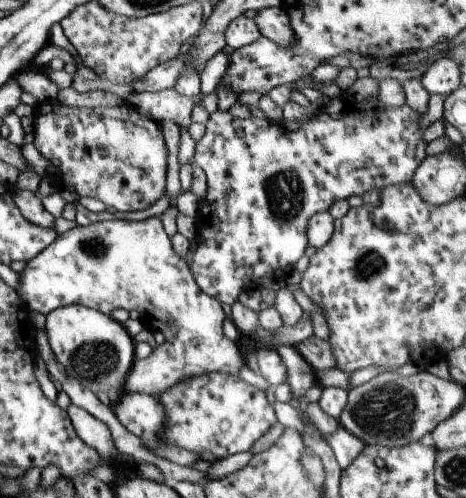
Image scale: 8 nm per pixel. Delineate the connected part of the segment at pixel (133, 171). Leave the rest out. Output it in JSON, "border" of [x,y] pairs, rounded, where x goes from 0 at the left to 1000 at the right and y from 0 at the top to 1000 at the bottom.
{"border":[[[101,207],[77,221],[69,267],[77,303],[122,339],[127,365],[148,367],[170,396],[202,396],[266,428],[313,420],[354,392],[348,267],[270,207],[197,219]]]}

